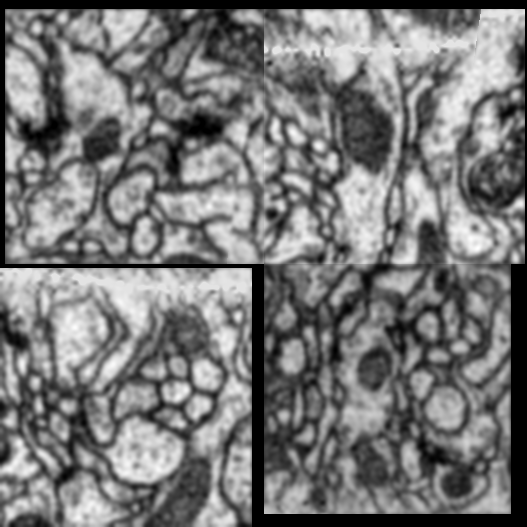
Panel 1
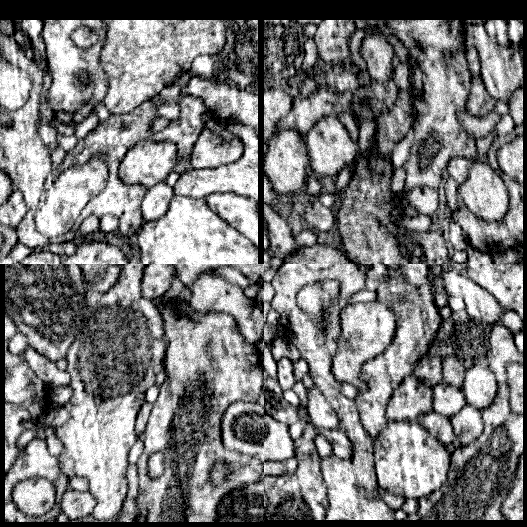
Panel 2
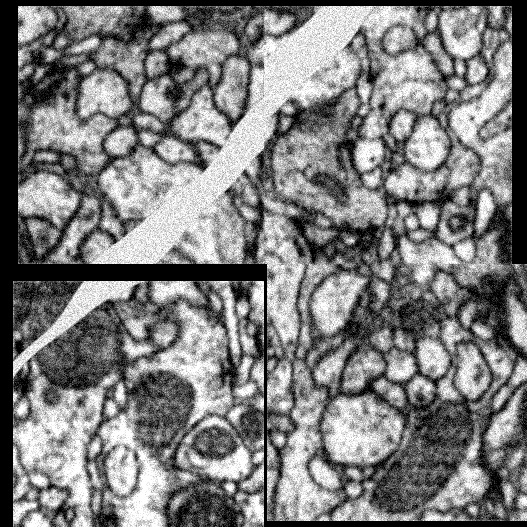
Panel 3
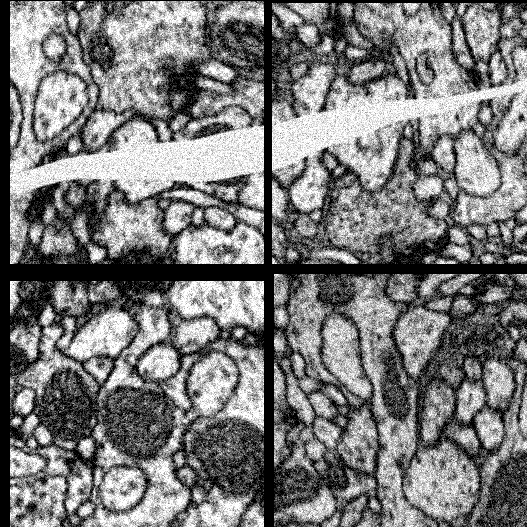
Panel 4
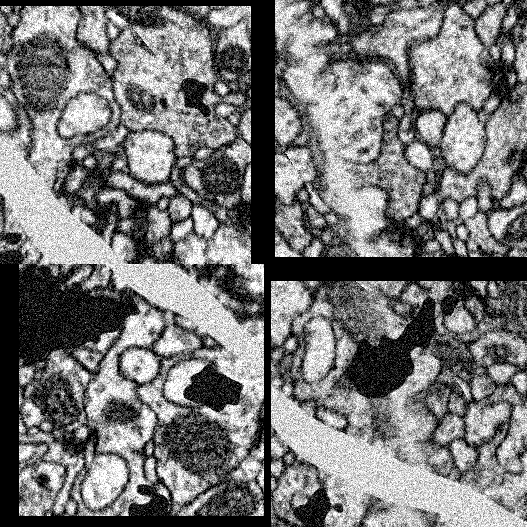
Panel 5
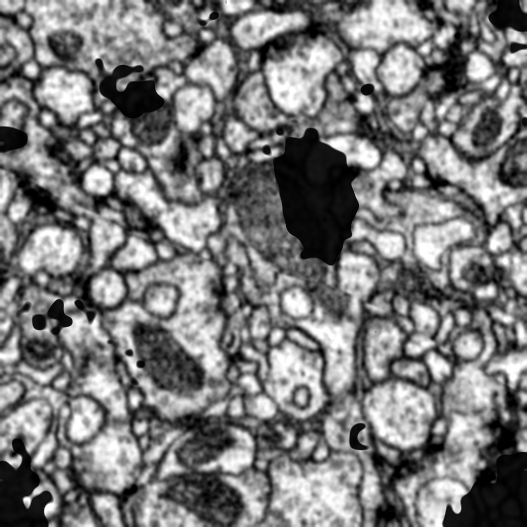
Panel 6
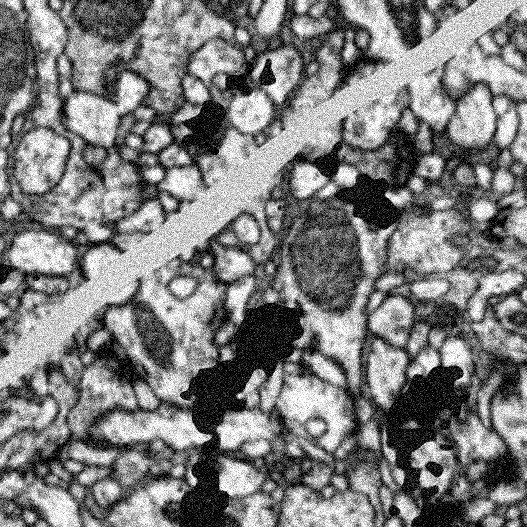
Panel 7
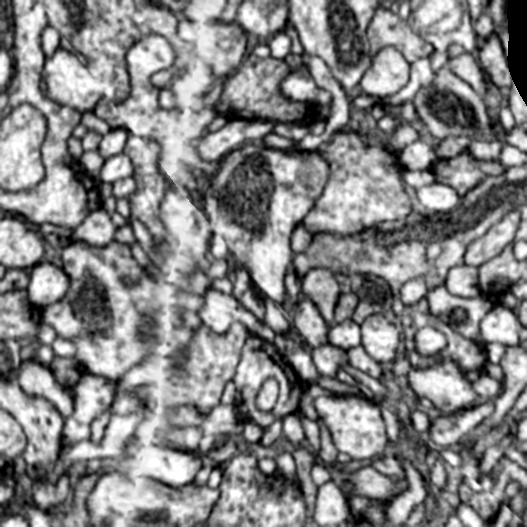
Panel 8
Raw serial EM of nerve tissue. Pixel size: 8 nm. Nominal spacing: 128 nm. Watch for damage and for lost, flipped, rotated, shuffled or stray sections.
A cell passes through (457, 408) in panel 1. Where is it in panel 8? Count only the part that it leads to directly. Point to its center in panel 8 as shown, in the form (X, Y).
(389, 73)

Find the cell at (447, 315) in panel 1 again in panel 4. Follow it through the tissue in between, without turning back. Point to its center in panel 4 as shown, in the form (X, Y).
(481, 30)

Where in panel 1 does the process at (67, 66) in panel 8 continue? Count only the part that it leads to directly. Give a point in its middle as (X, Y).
(130, 197)

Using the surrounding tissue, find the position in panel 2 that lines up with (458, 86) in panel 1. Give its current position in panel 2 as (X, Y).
(207, 313)

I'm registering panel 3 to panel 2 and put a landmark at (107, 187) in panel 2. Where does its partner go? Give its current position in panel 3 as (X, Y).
(62, 123)

